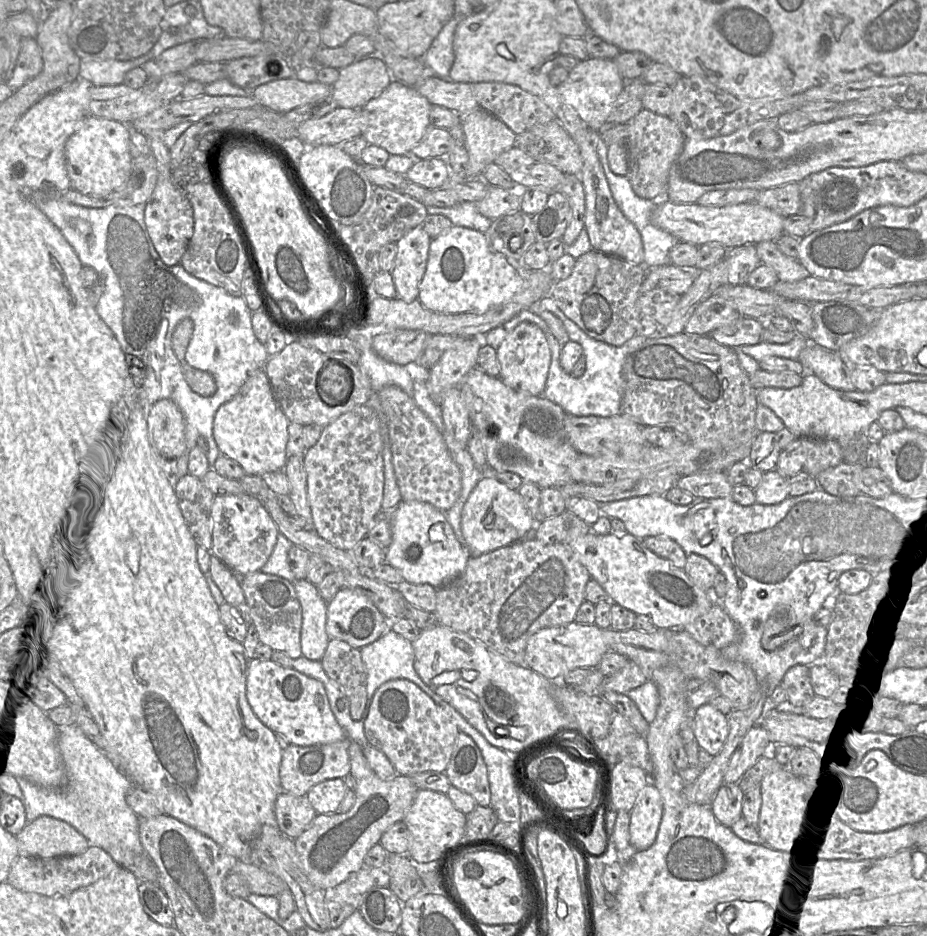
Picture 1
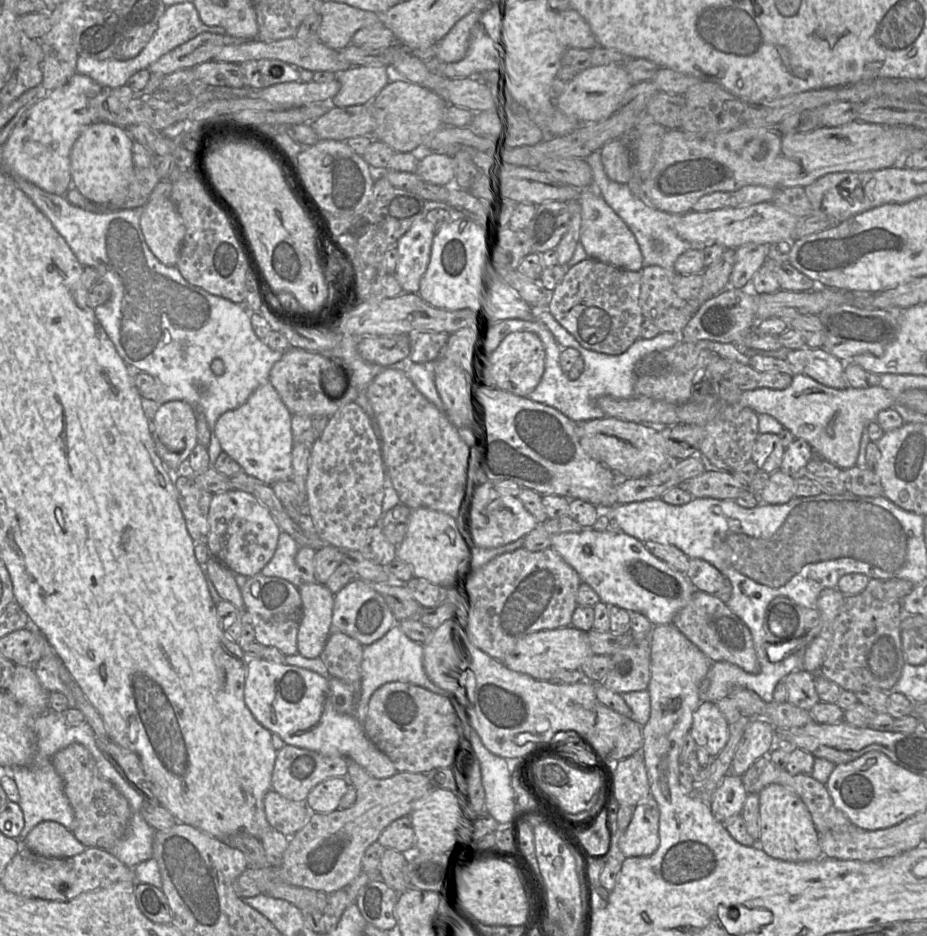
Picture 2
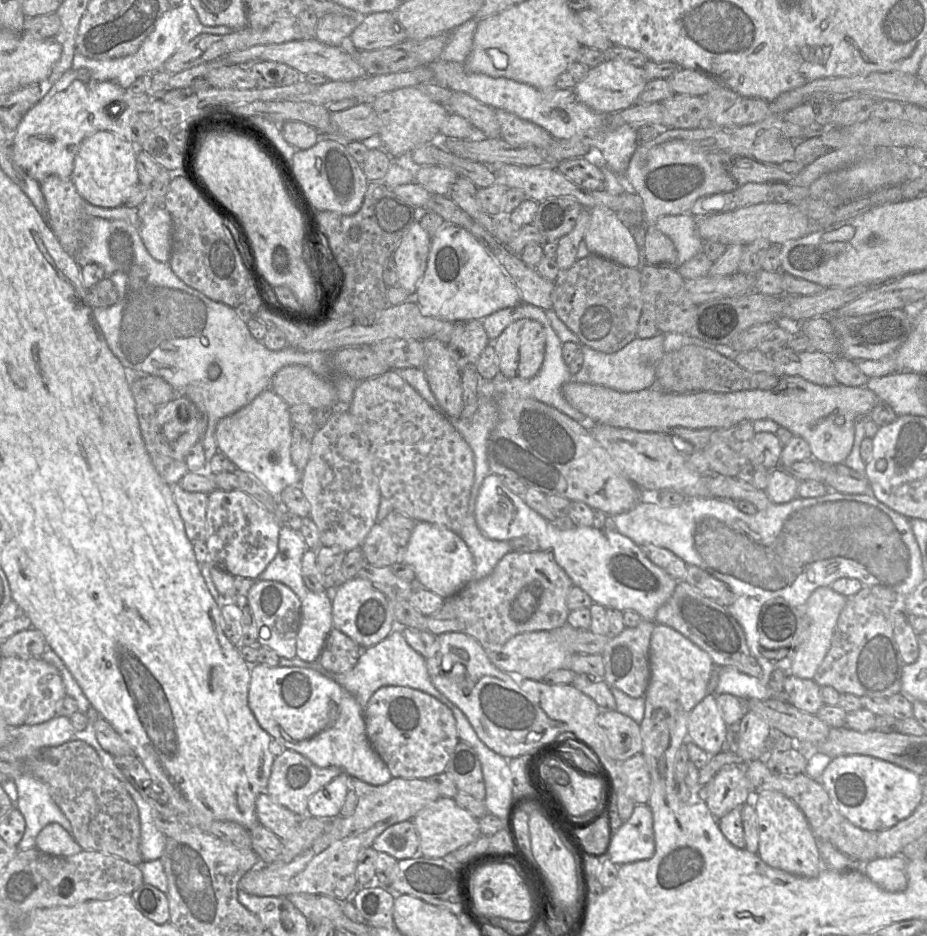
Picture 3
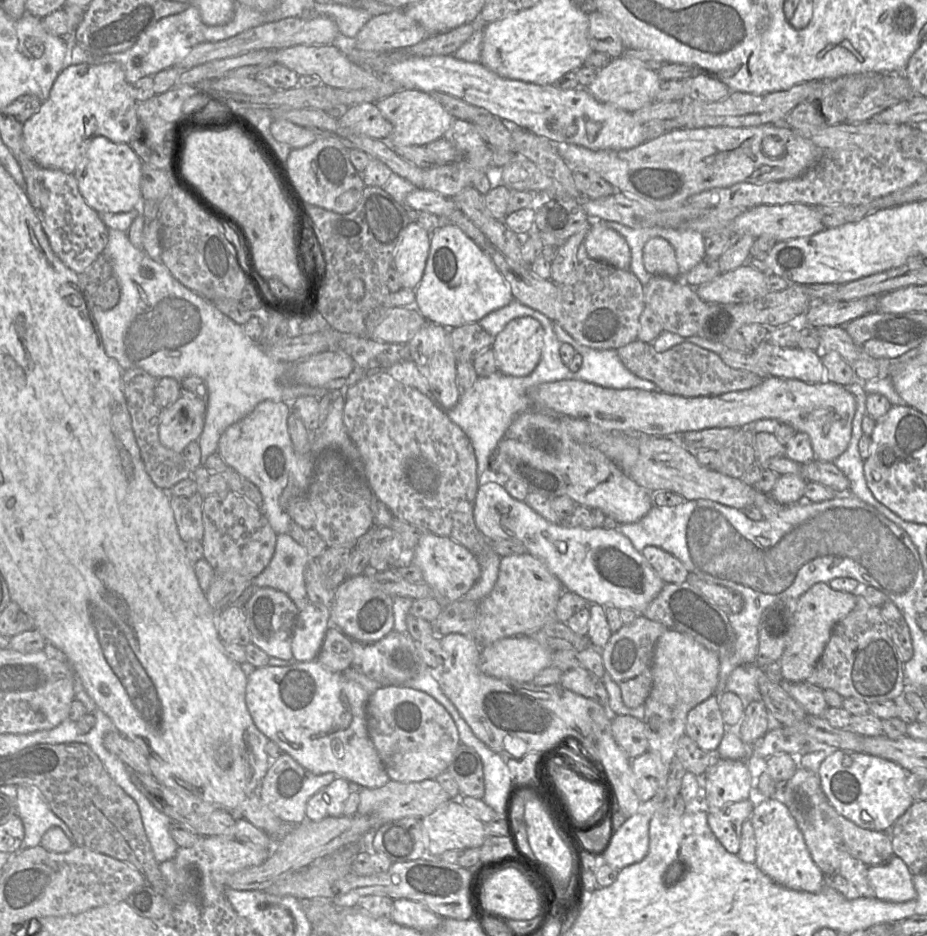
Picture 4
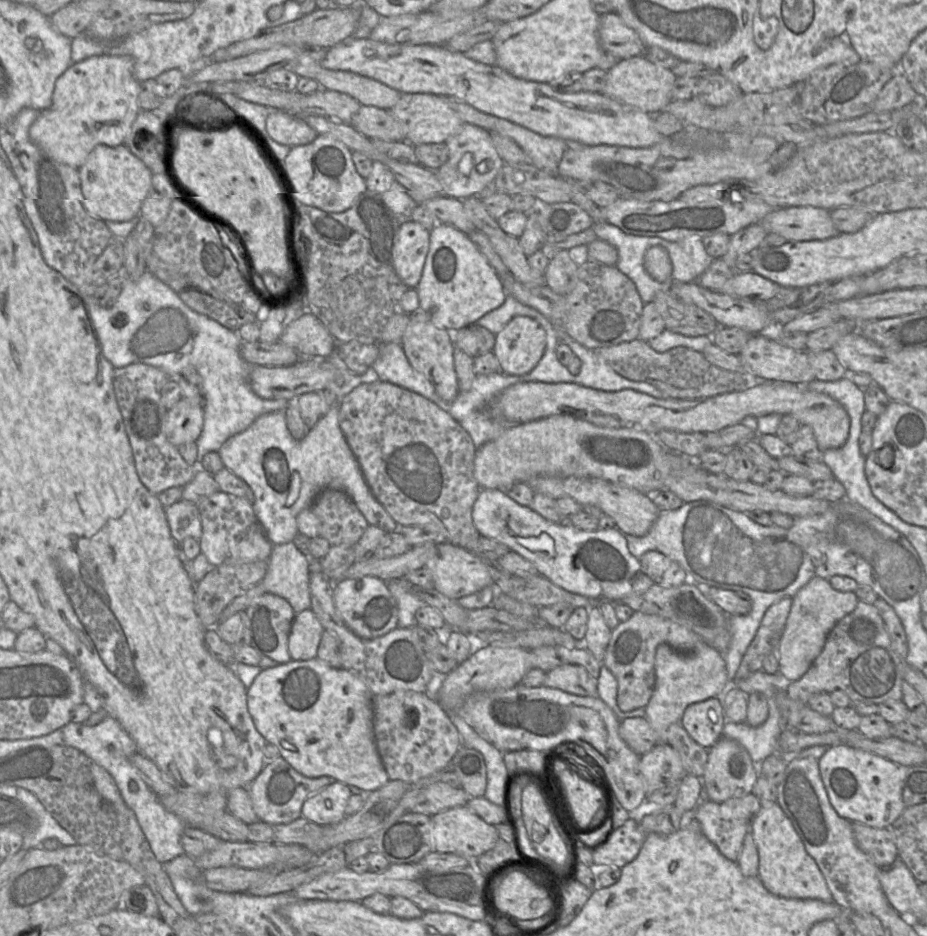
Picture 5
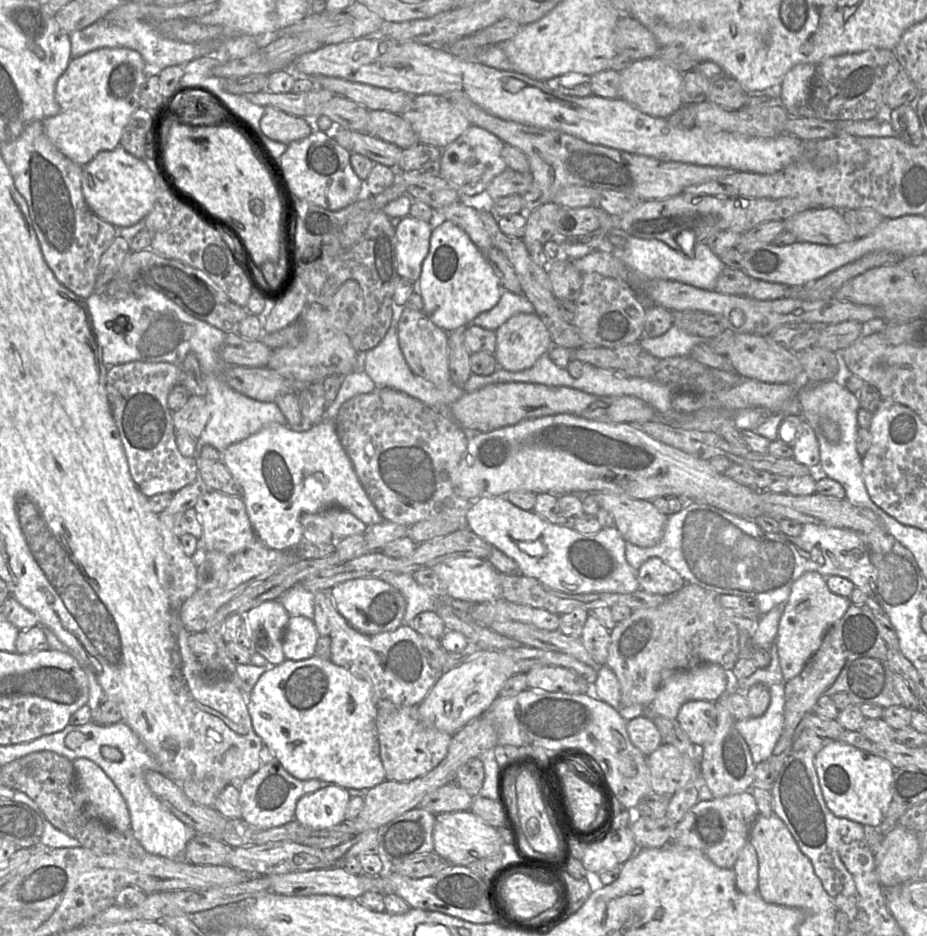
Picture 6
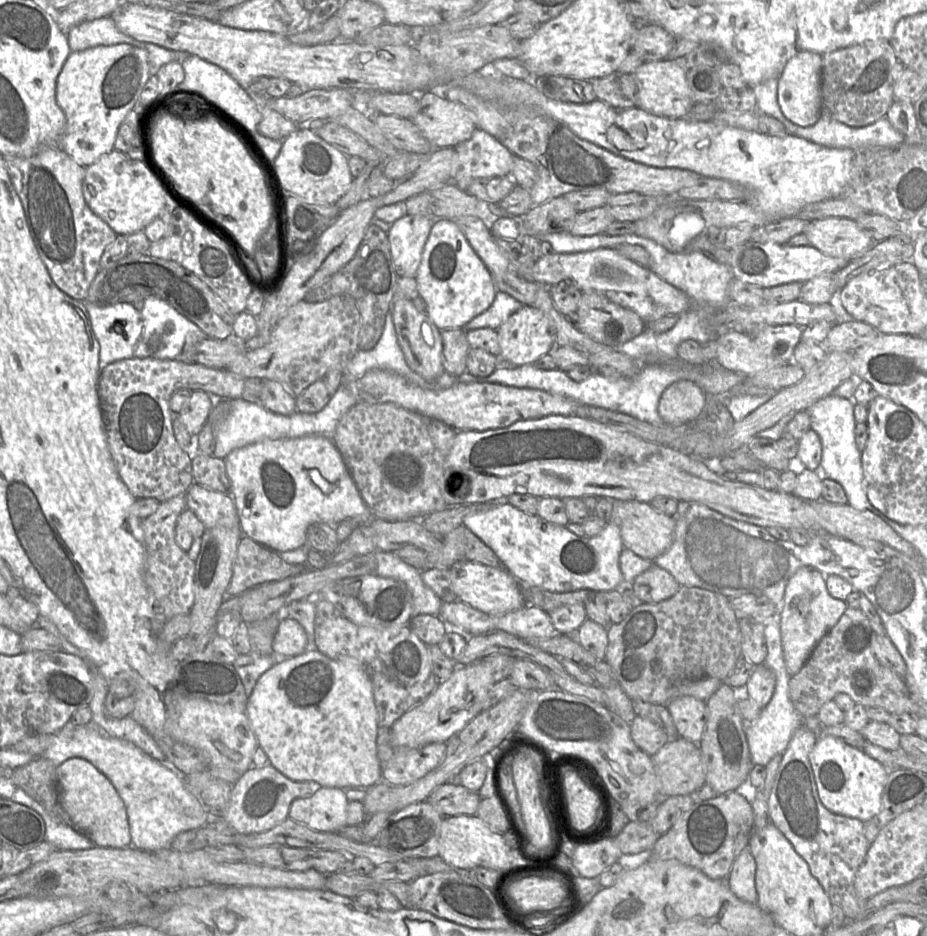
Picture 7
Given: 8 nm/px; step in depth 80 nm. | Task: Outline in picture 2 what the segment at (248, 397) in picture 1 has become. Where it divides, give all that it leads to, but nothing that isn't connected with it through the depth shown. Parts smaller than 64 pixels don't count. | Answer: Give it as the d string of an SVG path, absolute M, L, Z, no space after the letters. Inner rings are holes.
M269 380L259 386L244 404L223 413L214 427L214 434L223 452L236 461L242 472L264 484L292 480L293 435L291 416Z

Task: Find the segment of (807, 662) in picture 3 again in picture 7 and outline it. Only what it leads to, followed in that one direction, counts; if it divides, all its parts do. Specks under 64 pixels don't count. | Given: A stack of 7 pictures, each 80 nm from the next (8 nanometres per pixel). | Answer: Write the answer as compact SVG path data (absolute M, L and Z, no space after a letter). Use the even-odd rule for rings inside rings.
M801 567L789 579L784 594L784 603L780 611L780 635L787 672L790 677L804 666L814 647L822 637L836 624L847 608L844 600L832 597L825 585L825 576L814 568Z

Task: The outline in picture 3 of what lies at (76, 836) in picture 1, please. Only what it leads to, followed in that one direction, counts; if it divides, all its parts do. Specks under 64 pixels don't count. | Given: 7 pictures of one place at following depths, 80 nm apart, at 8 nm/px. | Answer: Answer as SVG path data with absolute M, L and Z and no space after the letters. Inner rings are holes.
M58 823L48 824L39 832L35 847L52 856L72 856L83 850Z

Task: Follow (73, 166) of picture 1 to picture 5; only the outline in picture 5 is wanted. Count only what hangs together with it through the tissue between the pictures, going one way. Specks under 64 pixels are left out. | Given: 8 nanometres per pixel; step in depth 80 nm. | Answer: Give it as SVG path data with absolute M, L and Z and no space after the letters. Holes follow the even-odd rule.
M98 144L88 155L83 165L78 168L80 186L84 204L90 215L104 221L125 222L140 214L150 187L153 171L149 169L138 157L136 157L124 144L107 146Z

